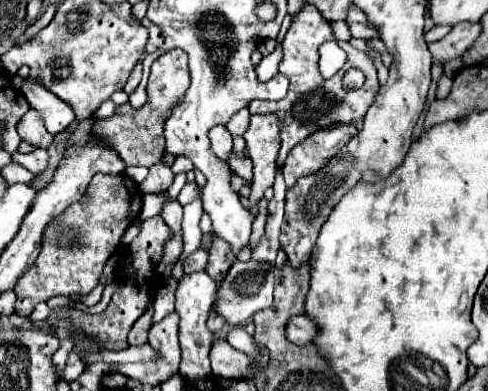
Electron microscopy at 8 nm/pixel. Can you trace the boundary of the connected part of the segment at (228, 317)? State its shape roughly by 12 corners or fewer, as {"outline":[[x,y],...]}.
{"outline":[[237,260],[213,310],[241,326],[273,302],[275,268]]}

